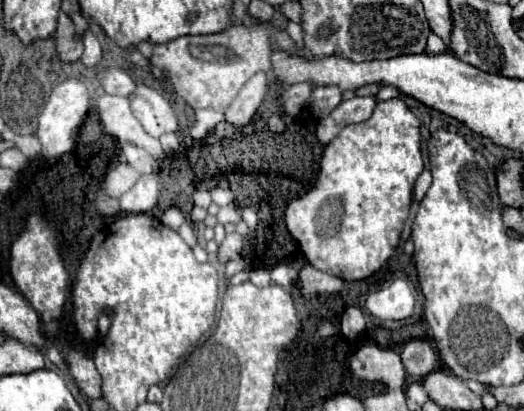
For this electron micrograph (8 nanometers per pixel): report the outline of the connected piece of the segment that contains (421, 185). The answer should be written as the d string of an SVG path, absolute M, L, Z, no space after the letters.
M424 169L422 171L422 175L418 177L418 181L416 181L416 187L414 187L414 195L412 195L412 199L418 203L418 201L422 201L422 197L424 197L424 193L428 191L428 187L430 187L430 183L432 183L432 175L430 175L430 171L428 169Z

